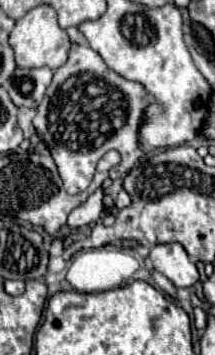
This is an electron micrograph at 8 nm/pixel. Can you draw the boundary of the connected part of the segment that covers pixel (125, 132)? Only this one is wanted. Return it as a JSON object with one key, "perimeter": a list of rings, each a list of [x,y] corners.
{"perimeter":[[[72,44],[66,64],[54,72],[52,84],[34,116],[36,134],[52,152],[68,194],[78,194],[88,188],[96,162],[108,150],[120,152],[120,174],[126,174],[144,156],[138,148],[138,128],[150,96],[138,82],[104,78],[106,74],[108,66],[90,46]]]}

